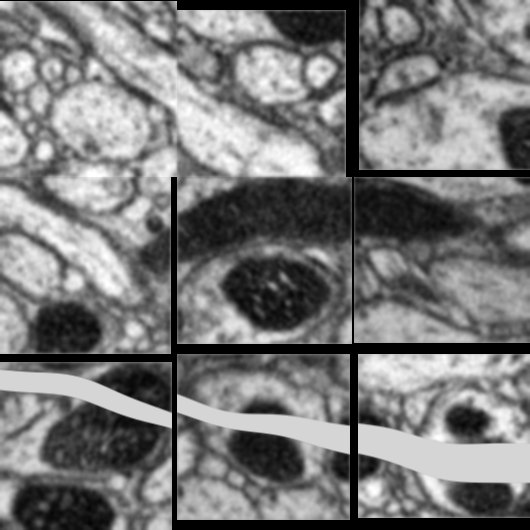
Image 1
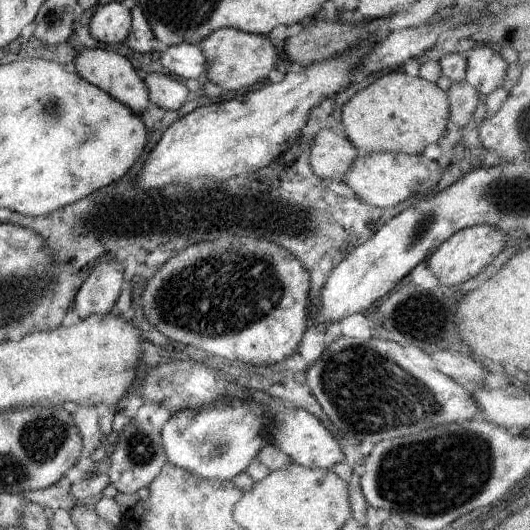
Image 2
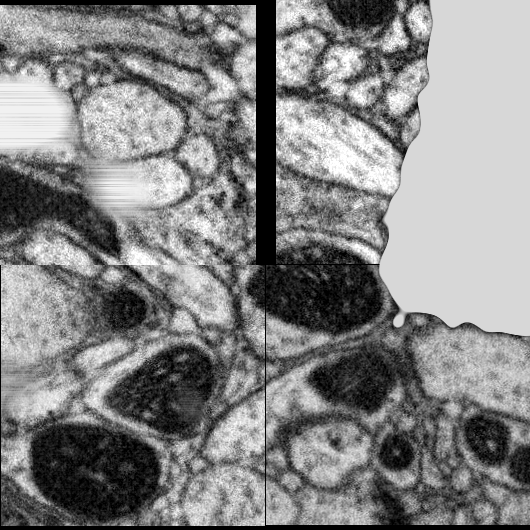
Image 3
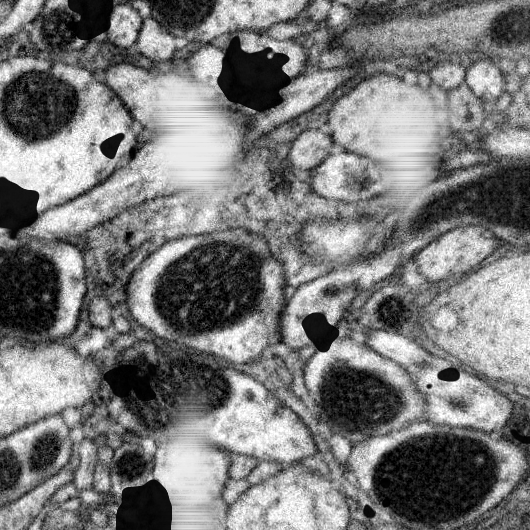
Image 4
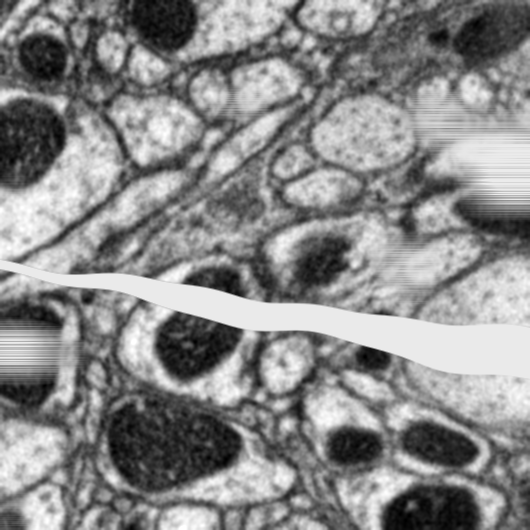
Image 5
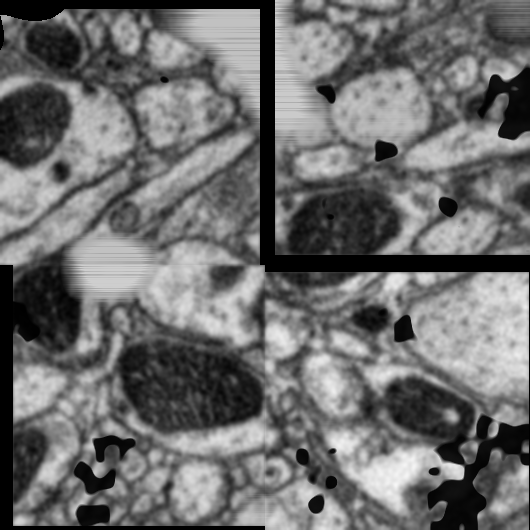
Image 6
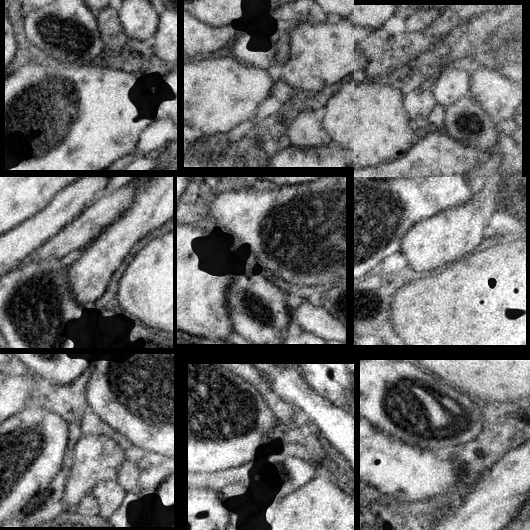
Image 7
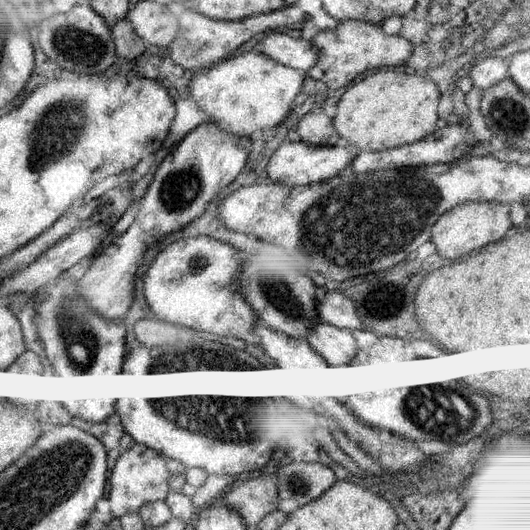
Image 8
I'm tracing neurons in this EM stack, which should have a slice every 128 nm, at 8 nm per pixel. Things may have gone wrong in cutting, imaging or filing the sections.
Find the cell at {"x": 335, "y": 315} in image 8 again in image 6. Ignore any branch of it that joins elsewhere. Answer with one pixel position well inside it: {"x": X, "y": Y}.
{"x": 347, "y": 345}

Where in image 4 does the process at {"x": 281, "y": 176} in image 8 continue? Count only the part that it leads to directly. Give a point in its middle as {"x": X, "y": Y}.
{"x": 343, "y": 177}

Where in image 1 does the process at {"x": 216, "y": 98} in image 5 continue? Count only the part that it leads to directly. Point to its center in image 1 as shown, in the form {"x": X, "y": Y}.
{"x": 318, "y": 71}

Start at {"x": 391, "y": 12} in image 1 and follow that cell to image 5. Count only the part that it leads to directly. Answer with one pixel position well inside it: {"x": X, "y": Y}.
{"x": 111, "y": 49}

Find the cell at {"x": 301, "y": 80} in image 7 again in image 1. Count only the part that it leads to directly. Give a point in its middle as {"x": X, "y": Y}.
{"x": 270, "y": 75}

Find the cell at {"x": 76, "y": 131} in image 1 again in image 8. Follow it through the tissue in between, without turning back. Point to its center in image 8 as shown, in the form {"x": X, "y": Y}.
{"x": 390, "y": 109}

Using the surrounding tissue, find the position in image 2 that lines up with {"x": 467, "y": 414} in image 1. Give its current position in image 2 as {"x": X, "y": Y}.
{"x": 41, "y": 423}

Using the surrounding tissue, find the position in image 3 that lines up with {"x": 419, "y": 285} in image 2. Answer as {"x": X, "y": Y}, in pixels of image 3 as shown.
{"x": 111, "y": 281}

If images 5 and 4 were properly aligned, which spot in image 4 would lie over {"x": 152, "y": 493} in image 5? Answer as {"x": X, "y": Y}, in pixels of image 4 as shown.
{"x": 154, "y": 438}

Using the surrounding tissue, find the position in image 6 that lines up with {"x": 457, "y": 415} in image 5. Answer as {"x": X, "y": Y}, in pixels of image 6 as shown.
{"x": 463, "y": 378}

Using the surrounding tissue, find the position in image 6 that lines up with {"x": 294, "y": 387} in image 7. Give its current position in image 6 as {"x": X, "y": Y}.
{"x": 283, "y": 384}

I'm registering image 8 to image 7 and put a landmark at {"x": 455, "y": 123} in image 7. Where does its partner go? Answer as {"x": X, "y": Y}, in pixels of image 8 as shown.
{"x": 484, "y": 105}

